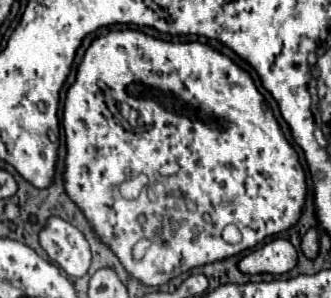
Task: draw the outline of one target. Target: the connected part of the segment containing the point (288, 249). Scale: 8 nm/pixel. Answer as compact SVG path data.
M275 239L241 259L239 269L249 275L289 273L297 265L297 249L287 239Z

